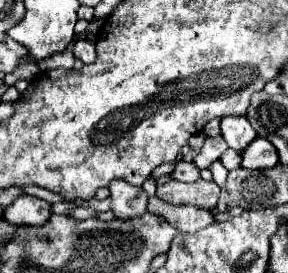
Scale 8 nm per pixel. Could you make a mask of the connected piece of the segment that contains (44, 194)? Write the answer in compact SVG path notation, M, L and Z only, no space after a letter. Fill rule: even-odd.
M26 185L21 188L26 194L32 194L32 196L36 196L36 198L42 198L42 200L46 200L46 202L50 202L50 204L64 200L64 198L60 198L58 194L52 194L52 192L48 192L48 190L44 190L44 188L38 188L38 186Z

